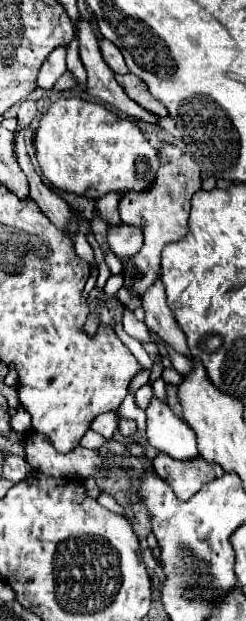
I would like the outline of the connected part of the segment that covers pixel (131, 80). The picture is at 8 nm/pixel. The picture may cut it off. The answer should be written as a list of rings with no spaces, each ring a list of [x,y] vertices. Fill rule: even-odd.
[[[127,73],[127,75],[115,75],[115,79],[123,87],[123,91],[135,103],[139,103],[143,109],[147,109],[147,111],[151,111],[151,113],[155,113],[159,117],[165,117],[167,115],[167,109],[163,109],[163,105],[155,97],[151,97],[147,93],[147,87],[143,85],[143,81],[139,81],[135,75],[131,75],[131,73]]]

